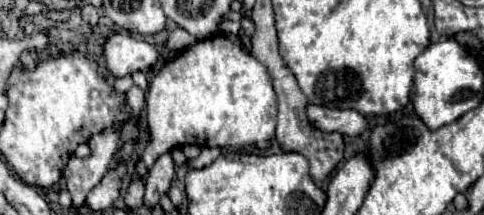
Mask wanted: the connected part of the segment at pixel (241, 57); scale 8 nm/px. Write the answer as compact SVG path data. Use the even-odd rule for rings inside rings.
M215 34L215 38L205 38L171 58L161 72L151 80L147 92L147 122L151 130L151 142L143 152L143 164L147 168L171 148L185 144L197 146L219 146L219 148L269 148L275 136L277 124L277 92L267 68L251 56L239 42L227 36Z

